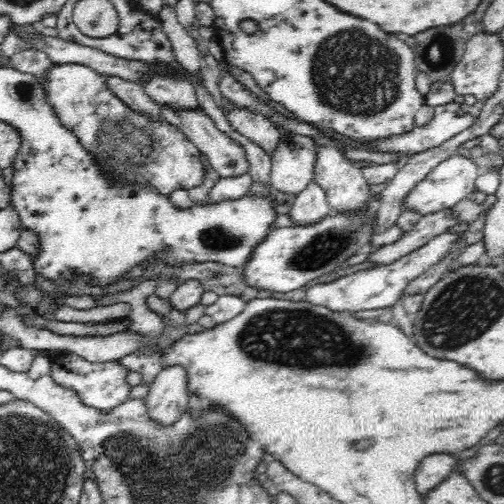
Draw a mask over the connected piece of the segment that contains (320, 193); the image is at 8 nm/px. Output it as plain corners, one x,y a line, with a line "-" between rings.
312,180
296,194
295,202
289,214
294,224
317,221
321,216
333,211
326,195
326,189

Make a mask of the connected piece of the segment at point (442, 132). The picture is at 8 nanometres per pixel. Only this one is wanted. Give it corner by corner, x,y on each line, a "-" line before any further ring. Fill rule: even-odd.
455,101
434,106
434,116
424,126
414,128
408,134
384,140
368,147
370,150
385,152
412,151
422,153
428,149
442,146
448,140
458,136
460,132
472,128
480,116
472,112
464,112
461,104

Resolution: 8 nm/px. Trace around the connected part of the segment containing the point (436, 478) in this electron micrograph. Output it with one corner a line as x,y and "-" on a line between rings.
446,453
431,454
421,460
421,465
414,474
418,492
422,494
442,482
442,479
445,479
446,475
450,474
450,471
456,466
458,466
458,459

